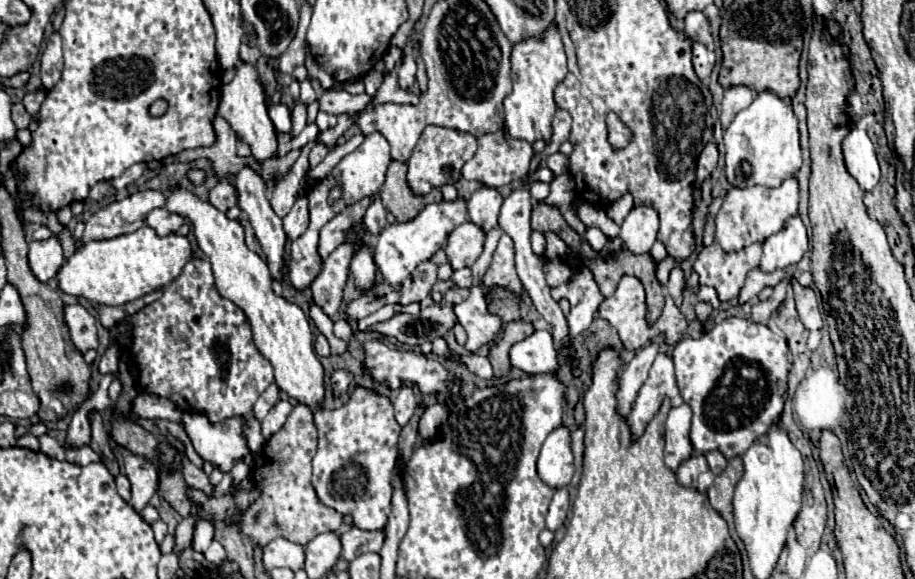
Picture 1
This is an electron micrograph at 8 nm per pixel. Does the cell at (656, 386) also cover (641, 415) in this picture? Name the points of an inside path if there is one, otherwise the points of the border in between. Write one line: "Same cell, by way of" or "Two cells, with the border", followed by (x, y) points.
Same cell, by way of (642, 400)

